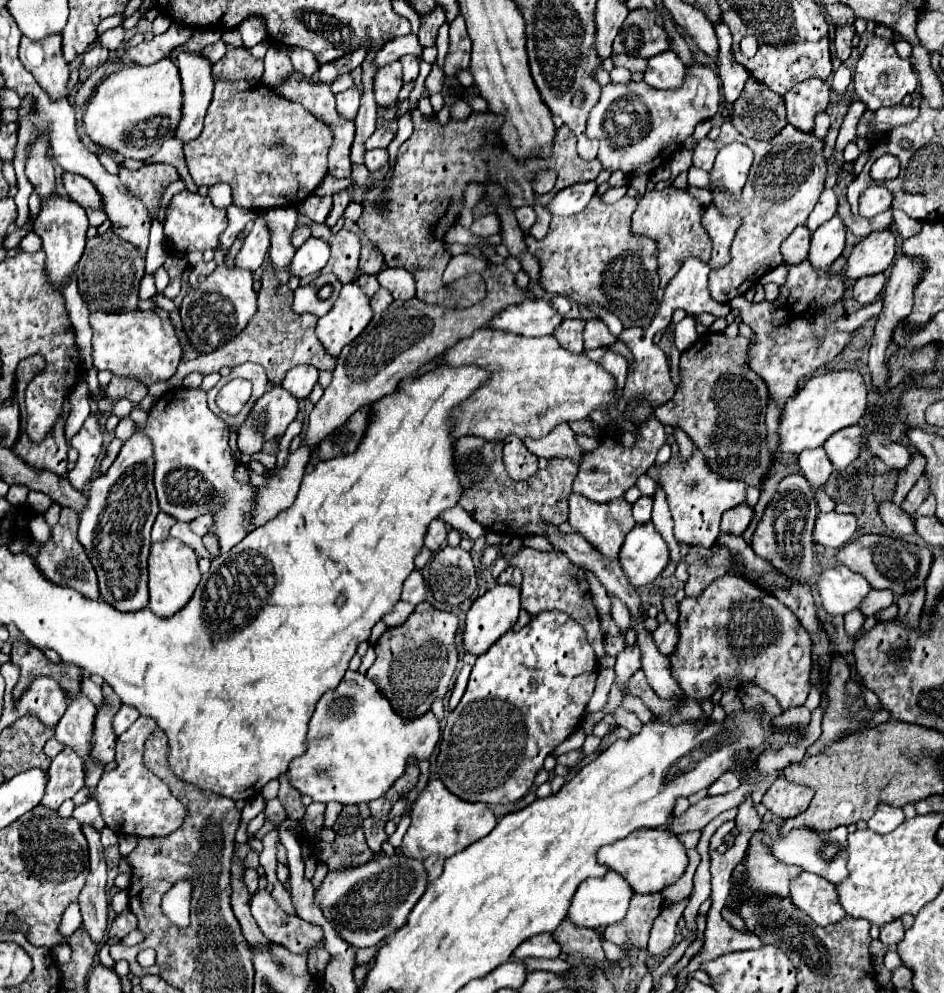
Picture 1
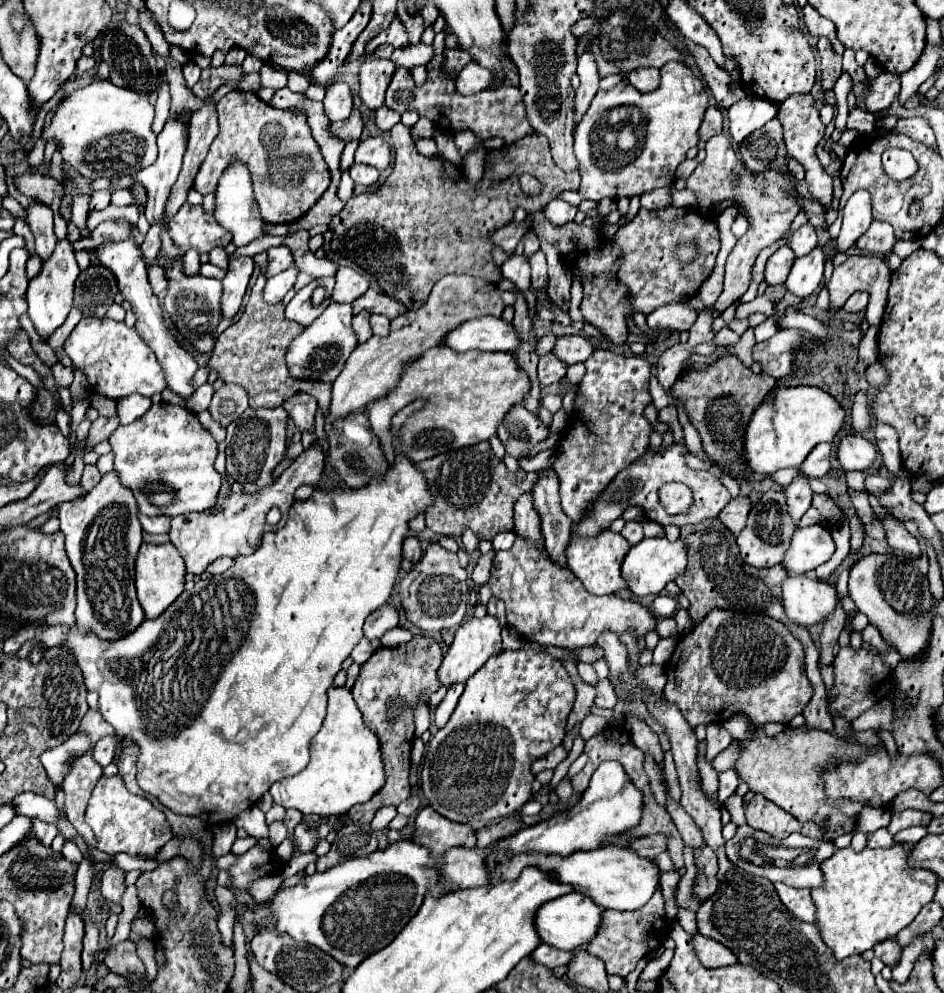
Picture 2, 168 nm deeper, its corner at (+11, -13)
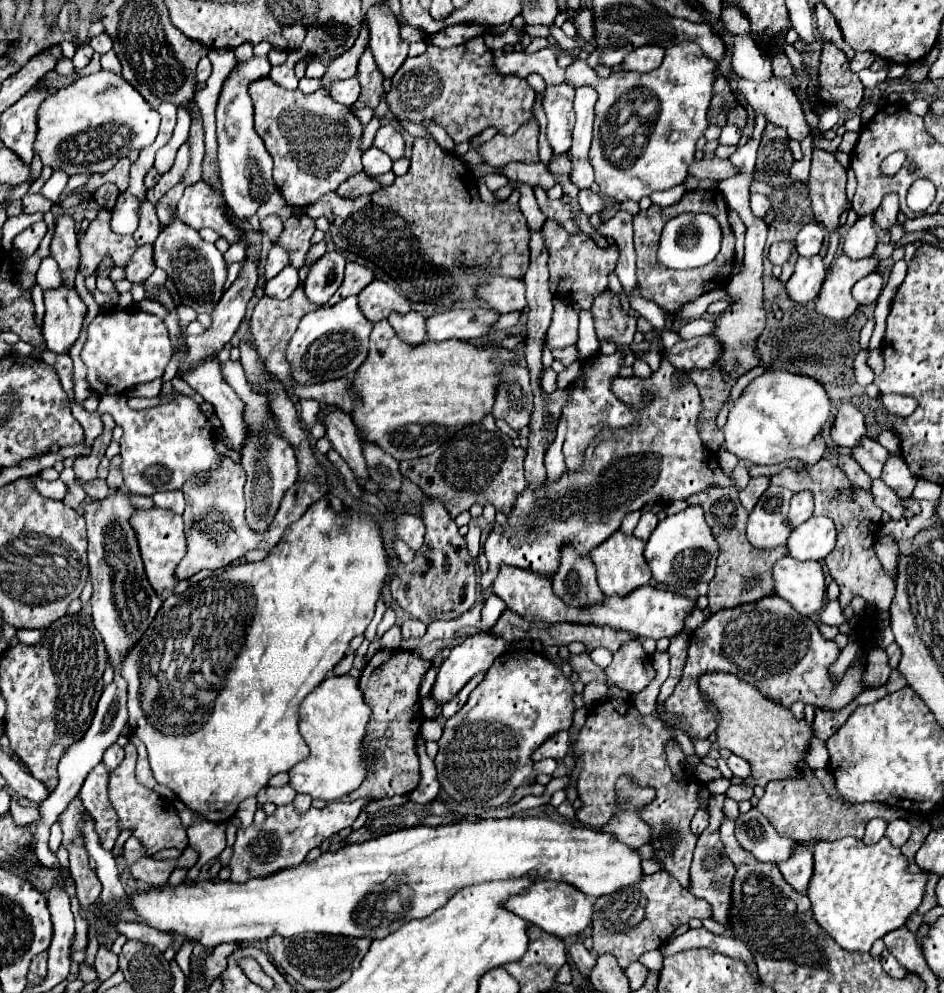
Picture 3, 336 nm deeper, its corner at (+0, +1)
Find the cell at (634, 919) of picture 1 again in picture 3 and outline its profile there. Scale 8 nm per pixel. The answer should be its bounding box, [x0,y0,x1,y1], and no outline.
[591,870,711,968]

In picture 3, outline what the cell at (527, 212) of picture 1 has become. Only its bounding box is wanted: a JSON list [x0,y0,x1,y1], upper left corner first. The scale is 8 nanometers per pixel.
[541,220,619,312]

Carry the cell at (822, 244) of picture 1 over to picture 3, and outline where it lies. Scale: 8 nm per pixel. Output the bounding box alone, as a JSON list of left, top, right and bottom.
[785,254,827,304]

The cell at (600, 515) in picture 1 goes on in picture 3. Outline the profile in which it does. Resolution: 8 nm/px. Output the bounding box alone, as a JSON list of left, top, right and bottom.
[591,530,651,596]

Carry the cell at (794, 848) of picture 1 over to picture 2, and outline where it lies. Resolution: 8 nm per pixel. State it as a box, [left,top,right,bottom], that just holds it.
[726,824,834,888]

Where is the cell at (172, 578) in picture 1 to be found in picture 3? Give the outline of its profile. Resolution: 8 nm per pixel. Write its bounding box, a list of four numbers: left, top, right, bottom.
[131,508,187,596]

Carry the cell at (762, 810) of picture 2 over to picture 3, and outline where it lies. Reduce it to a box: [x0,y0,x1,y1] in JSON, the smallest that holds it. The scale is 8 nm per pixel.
[757,763,903,840]

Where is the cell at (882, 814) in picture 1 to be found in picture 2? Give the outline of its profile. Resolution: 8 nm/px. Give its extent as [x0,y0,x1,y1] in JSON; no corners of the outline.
[868,828,896,848]

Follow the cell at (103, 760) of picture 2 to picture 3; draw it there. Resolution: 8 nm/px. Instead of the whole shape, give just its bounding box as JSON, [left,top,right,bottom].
[103,744,123,772]

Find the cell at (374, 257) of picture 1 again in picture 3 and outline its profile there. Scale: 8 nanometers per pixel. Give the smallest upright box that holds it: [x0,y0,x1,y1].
[329,262,375,304]

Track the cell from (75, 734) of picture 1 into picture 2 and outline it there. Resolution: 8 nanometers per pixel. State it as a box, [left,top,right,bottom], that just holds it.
[62,750,102,848]

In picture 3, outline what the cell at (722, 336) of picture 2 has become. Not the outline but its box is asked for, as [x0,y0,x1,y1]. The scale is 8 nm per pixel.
[678,318,715,340]

